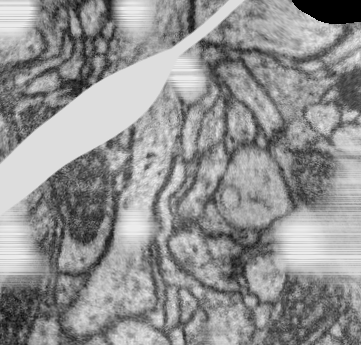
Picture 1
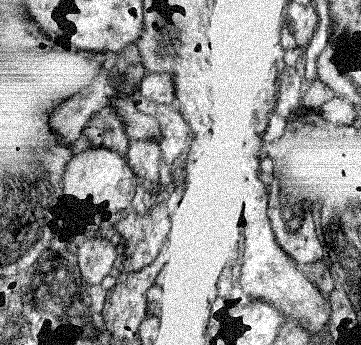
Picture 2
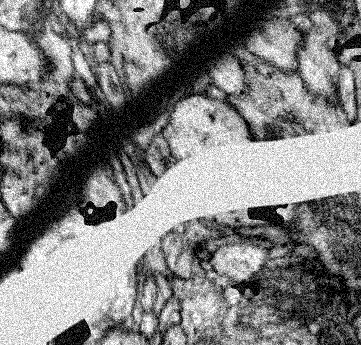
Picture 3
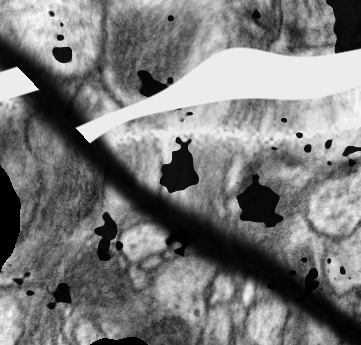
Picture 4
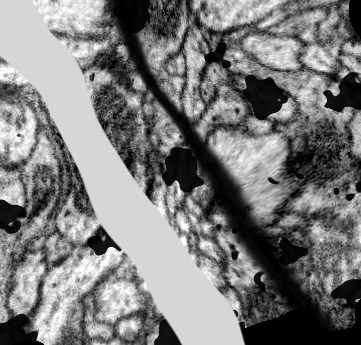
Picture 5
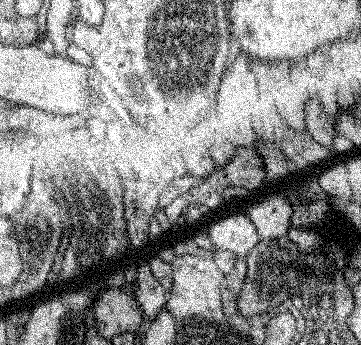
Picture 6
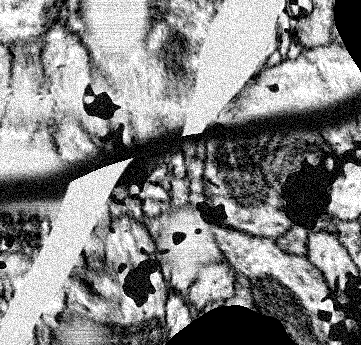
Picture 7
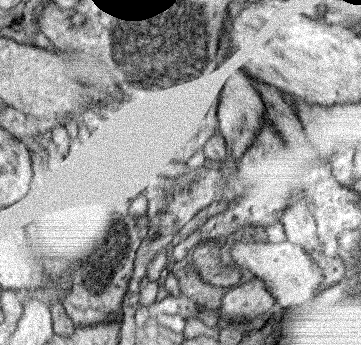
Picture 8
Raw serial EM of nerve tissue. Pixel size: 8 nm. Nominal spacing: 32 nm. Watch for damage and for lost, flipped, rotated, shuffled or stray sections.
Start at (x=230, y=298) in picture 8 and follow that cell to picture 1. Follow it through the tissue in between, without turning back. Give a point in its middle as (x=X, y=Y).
(x=266, y=276)

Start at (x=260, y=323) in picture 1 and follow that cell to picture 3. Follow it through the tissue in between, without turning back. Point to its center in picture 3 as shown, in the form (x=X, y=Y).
(x=230, y=293)

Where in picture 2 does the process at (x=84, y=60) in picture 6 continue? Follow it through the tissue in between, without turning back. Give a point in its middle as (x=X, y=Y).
(x=288, y=42)

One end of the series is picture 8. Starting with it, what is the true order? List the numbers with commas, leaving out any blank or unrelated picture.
8, 7, 6, 5, 4, 3, 2, 1

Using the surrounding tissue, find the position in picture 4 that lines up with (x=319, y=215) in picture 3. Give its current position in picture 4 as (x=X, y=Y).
(x=93, y=203)

